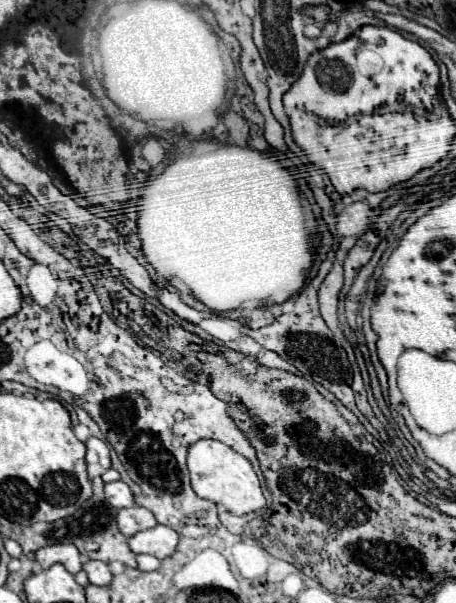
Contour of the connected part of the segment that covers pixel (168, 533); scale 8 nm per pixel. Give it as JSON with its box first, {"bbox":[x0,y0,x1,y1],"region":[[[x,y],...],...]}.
{"bbox":[129,524,179,560],"region":[[[159,524],[151,530],[133,534],[129,538],[129,548],[135,554],[151,554],[163,560],[175,552],[177,542],[179,542],[179,534],[175,534],[175,530],[171,530],[169,526]]]}

